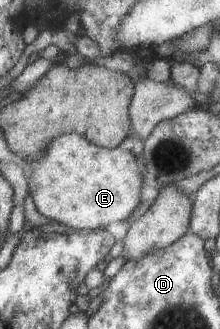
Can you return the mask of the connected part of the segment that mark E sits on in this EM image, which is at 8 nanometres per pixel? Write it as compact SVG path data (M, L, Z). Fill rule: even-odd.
M78 132L59 136L57 140L53 139L53 144L49 144L43 159L27 162L32 169L31 177L28 180L35 207L40 214L51 221L63 223L75 231L105 229L105 226L109 226L111 222L127 220L135 212L135 208L141 204L144 171L139 172L137 157L129 150L128 145L117 148L97 146Z

